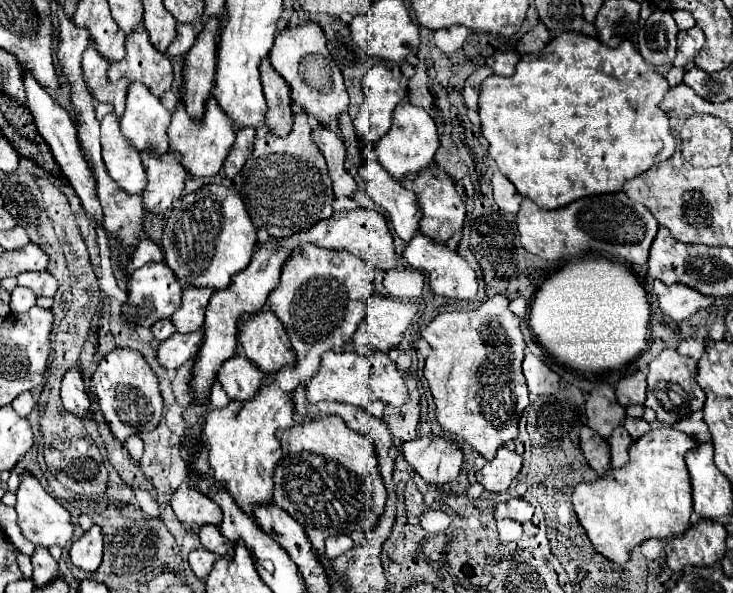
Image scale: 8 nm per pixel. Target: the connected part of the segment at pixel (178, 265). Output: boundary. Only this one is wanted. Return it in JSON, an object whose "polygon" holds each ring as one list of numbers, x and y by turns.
{"polygon":[[205,185,181,199,181,207,167,213,163,231,165,263,183,289,207,287,227,289,231,277,251,263,257,245,257,229,245,213,245,205,235,189,225,185]]}

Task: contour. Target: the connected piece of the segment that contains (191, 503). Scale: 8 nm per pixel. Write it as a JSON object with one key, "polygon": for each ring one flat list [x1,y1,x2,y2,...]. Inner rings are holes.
{"polygon":[[183,483,171,499,175,517,187,531,199,531,203,525,221,525,221,509,215,501]]}

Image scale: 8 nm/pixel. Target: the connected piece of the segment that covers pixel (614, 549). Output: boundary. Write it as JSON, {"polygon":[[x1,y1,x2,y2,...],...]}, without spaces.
{"polygon":[[673,427,651,429,631,443,627,465,593,483,574,487,574,511,597,553,623,565,623,561,629,561,631,549,643,541,675,537,689,527,693,503,685,453,693,447,693,437]]}

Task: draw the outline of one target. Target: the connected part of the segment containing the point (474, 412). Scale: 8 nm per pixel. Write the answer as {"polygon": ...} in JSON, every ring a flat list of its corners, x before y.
{"polygon":[[495,295,475,311,441,313,423,331,431,345,423,375,435,401,435,417,445,431,469,443,487,461,505,441,517,437,517,423,529,405,521,371,525,341,519,325,521,319,509,311,509,299]]}

